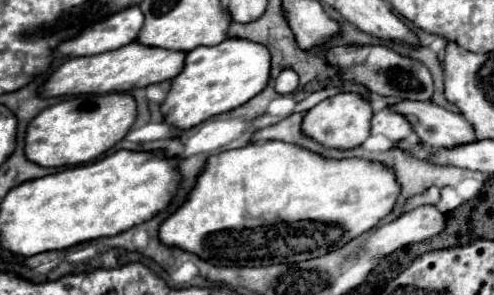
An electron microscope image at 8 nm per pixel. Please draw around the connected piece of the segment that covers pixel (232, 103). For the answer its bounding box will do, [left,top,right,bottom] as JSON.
[161,38,269,130]

